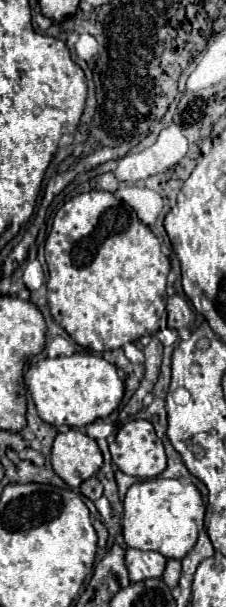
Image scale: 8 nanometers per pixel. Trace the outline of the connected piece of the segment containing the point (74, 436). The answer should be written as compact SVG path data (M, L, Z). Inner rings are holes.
M68 430L56 436L52 446L52 468L70 486L78 488L94 476L102 466L98 444L78 430Z

